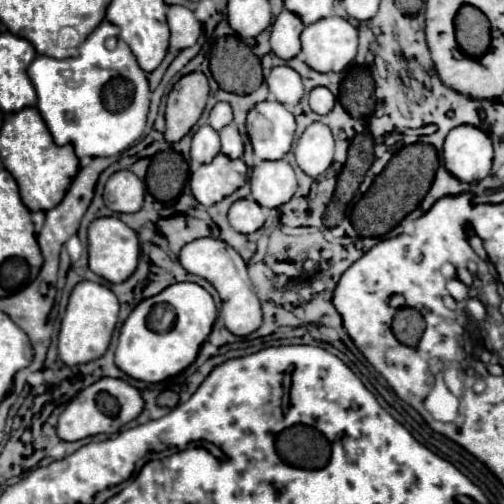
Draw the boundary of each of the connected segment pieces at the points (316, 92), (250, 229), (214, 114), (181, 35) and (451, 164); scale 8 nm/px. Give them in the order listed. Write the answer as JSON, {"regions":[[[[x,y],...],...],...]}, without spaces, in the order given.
{"regions":[[[[315,87],[309,93],[309,103],[317,115],[327,115],[335,107],[335,95],[327,87]]],[[[253,199],[235,201],[229,209],[229,225],[239,233],[255,233],[265,221],[263,209]]],[[[217,103],[213,109],[211,109],[211,115],[209,115],[209,125],[215,129],[215,131],[221,131],[225,125],[229,125],[233,121],[233,113],[231,113],[231,105],[229,103]]],[[[169,5],[167,21],[171,29],[171,51],[181,51],[197,43],[201,35],[201,23],[195,19],[191,9],[181,5]]],[[[471,125],[455,127],[443,147],[443,165],[461,183],[475,183],[489,175],[493,161],[493,145],[487,133]]]]}

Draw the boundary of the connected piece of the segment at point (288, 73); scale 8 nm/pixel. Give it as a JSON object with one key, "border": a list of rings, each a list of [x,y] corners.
{"border":[[[281,65],[281,67],[275,67],[269,77],[267,77],[267,85],[269,85],[269,91],[271,95],[283,103],[283,105],[297,105],[299,99],[303,97],[303,83],[301,83],[301,77],[295,69],[287,67],[287,65]]]}

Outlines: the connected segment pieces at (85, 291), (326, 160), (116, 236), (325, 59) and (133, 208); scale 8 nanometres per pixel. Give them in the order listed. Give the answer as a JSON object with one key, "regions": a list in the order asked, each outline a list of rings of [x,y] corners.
{"regions":[[[[91,281],[77,283],[77,287],[69,297],[69,305],[59,331],[59,357],[63,359],[63,363],[73,367],[99,359],[109,347],[117,315],[119,315],[119,301],[109,287]]],[[[323,123],[309,125],[295,147],[297,165],[309,177],[319,177],[321,173],[325,173],[333,163],[333,153],[335,141],[329,127]]],[[[101,217],[89,225],[89,267],[109,283],[123,283],[137,269],[139,241],[133,229],[129,229],[117,217]]],[[[325,17],[313,25],[307,25],[301,33],[301,53],[299,59],[319,73],[339,73],[357,55],[357,29],[343,17]]],[[[117,171],[105,185],[103,201],[111,211],[137,213],[143,205],[145,183],[131,171]]]]}

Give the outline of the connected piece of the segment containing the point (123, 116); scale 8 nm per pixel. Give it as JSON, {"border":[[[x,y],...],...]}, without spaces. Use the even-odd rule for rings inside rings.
{"border":[[[103,21],[81,45],[79,57],[53,59],[37,55],[29,77],[37,91],[37,109],[57,145],[73,143],[77,157],[111,157],[129,149],[145,129],[149,85],[131,49],[119,37],[119,27]],[[121,67],[121,69],[111,69]],[[67,115],[73,115],[69,119]]]}

